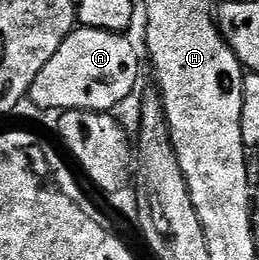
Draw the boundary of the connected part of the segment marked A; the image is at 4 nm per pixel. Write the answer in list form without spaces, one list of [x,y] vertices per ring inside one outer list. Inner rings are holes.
[[[76,27],[73,33],[64,40],[55,50],[55,55],[35,78],[29,87],[28,103],[33,103],[37,108],[57,108],[61,112],[79,110],[80,112],[107,112],[112,113],[116,104],[121,104],[133,92],[137,79],[141,76],[141,60],[133,49],[128,35],[94,28]]]

